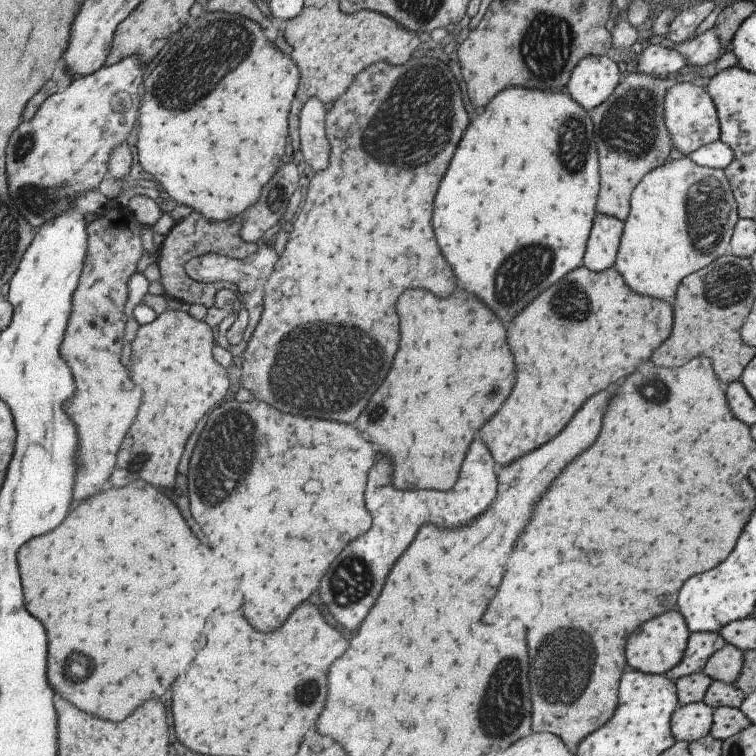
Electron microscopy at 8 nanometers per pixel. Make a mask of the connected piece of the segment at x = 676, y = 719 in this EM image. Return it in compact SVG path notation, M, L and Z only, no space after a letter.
M702 700L679 705L669 718L671 736L675 741L693 742L707 735L712 724L712 708Z

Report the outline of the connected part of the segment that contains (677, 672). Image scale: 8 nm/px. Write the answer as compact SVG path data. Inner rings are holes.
M693 632L687 638L687 644L681 660L665 672L665 676L675 682L681 676L701 673L707 658L717 652L724 644L723 638L717 632Z

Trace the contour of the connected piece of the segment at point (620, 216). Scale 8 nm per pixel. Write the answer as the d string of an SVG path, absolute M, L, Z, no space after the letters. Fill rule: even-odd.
M625 72L622 77L621 84L617 84L616 90L612 92L608 99L604 100L603 103L589 111L589 116L592 118L593 122L593 132L597 132L597 152L601 152L601 200L597 200L597 214L613 216L613 218L617 218L617 220L621 221L625 220L629 210L629 198L631 196L631 191L635 188L637 182L639 182L639 180L641 180L647 172L651 172L653 168L657 168L657 166L661 166L661 164L665 162L665 158L667 158L667 154L669 154L672 146L669 134L665 128L665 122L663 122L663 98L665 98L665 92L669 90L672 82L679 84L676 80L672 80L672 78L652 77L644 74Z

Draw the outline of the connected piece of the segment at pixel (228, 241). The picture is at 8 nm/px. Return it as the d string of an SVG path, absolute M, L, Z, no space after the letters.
M193 211L193 214L178 222L165 235L164 241L160 247L160 255L158 256L157 265L159 266L161 277L159 281L165 288L165 295L169 296L177 302L190 304L205 304L205 306L216 306L217 295L224 289L220 289L211 296L205 288L205 283L197 286L197 282L193 282L189 278L189 274L185 272L185 264L199 256L199 254L207 254L207 252L220 252L221 254L229 254L233 258L245 259L249 256L257 254L260 247L258 243L250 243L241 236L241 228L243 228L242 215L229 218L227 220L209 220L205 218L201 212Z

